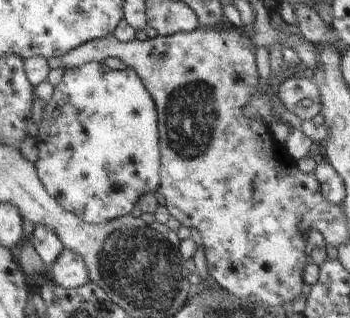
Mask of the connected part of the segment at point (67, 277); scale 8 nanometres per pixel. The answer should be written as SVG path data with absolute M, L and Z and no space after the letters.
M65 249L56 263L50 266L49 277L56 284L66 289L76 289L91 282L86 261L70 249Z

